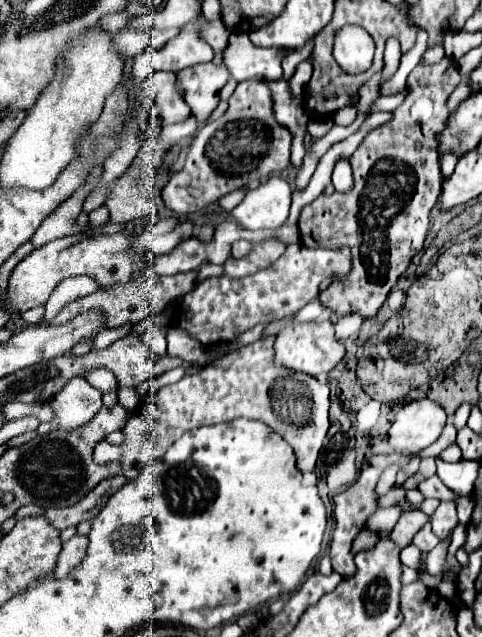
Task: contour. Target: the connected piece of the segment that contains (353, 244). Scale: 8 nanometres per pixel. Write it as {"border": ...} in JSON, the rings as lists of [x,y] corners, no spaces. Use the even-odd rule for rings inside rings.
{"border":[[[444,57],[438,65],[418,63],[408,75],[410,95],[394,111],[394,119],[386,127],[370,131],[350,157],[354,187],[346,193],[318,197],[302,209],[298,229],[306,247],[348,247],[352,253],[352,277],[334,281],[320,293],[320,301],[332,313],[358,311],[362,317],[376,315],[398,277],[422,249],[430,227],[430,209],[438,201],[442,185],[434,133],[444,129],[450,115],[446,103],[458,83],[460,73],[452,59]],[[424,95],[432,99],[434,115],[426,123],[416,123],[410,119],[410,107]]]}

